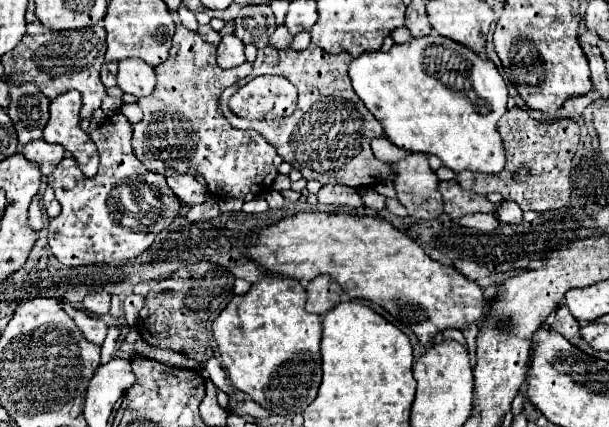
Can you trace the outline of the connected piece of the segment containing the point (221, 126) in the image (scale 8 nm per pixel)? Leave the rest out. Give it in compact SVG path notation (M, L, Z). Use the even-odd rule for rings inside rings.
M184 26L176 28L170 58L154 68L156 72L156 88L150 96L138 98L138 104L144 112L144 118L134 124L134 136L132 136L132 148L134 154L150 168L152 172L160 172L164 176L172 174L202 174L206 178L208 190L216 198L244 198L244 196L262 196L270 190L272 182L276 180L278 172L274 168L273 160L276 156L276 148L264 140L262 134L256 130L236 130L226 116L222 116L218 100L223 90L232 84L244 79L252 73L251 63L231 68L222 69L216 64L216 46L210 46L208 42L198 36L198 32L192 32Z

